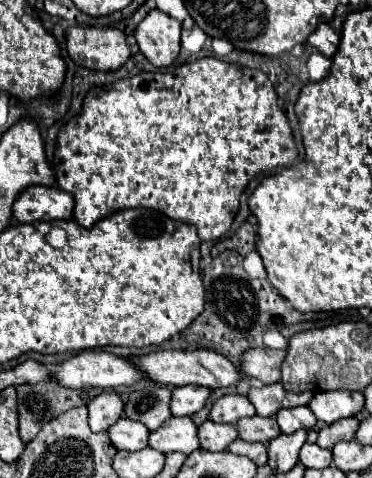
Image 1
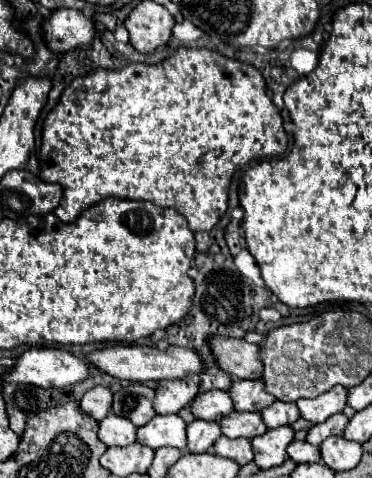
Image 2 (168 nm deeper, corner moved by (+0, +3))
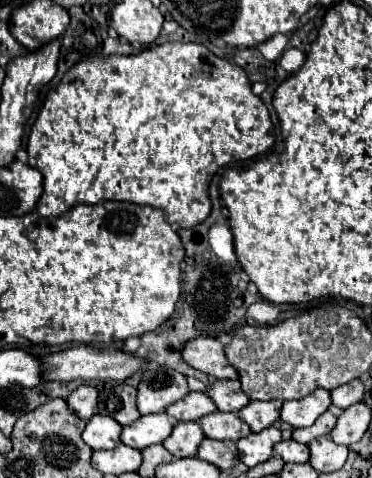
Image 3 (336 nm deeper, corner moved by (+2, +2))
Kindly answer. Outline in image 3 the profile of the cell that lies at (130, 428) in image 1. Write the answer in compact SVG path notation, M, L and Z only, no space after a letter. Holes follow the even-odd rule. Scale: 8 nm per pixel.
M94 415L88 421L82 439L92 449L114 449L116 445L120 445L120 435L122 425L118 421L106 415Z

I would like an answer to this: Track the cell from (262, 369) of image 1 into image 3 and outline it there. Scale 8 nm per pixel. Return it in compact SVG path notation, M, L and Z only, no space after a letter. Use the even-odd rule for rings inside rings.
M198 337L184 345L182 357L194 369L216 377L216 379L238 379L238 369L234 369L226 359L226 347L214 337Z

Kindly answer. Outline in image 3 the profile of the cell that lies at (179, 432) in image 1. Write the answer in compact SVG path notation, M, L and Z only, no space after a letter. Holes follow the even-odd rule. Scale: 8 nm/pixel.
M168 413L144 415L132 425L126 425L122 429L122 443L134 449L144 449L168 439L172 429L174 429L174 423Z

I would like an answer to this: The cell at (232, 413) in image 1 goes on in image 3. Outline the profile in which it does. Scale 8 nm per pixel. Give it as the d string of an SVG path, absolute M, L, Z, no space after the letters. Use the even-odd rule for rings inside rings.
M188 393L186 397L182 397L182 401L176 401L174 405L170 405L170 409L166 409L166 413L174 421L198 421L200 417L214 411L216 403L208 393Z

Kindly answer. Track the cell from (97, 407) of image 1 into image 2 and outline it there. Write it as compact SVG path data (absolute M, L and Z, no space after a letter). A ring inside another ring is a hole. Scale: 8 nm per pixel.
M94 386L80 400L82 412L88 414L88 416L92 416L98 422L108 414L110 406L112 406L112 392L106 386Z

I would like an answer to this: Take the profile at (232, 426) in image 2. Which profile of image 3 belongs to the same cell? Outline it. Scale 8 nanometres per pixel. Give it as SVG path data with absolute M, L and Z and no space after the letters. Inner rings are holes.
M214 411L210 415L204 415L200 419L202 431L210 439L232 439L238 441L246 435L250 435L250 427L238 419L238 413L222 413Z

